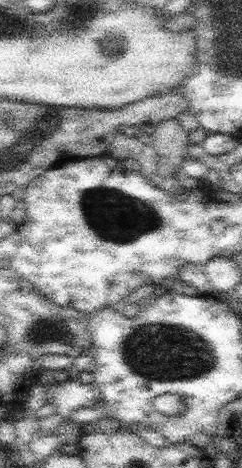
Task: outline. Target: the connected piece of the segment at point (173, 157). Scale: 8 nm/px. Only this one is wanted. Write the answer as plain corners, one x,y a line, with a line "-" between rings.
177,119
162,120
151,134
152,145
158,153
157,175
180,180
182,165
188,160
189,131

